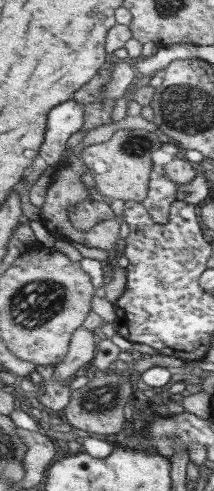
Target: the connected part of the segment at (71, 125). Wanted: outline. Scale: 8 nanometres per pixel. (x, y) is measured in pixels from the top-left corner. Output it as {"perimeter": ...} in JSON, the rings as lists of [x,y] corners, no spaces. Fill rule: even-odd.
{"perimeter":[[[72,98],[65,103],[61,103],[59,107],[55,107],[49,113],[49,125],[47,126],[47,134],[45,134],[45,143],[41,146],[40,153],[40,157],[48,165],[57,165],[63,161],[67,139],[73,133],[83,131],[85,127],[85,112],[87,112],[85,103]]]}

